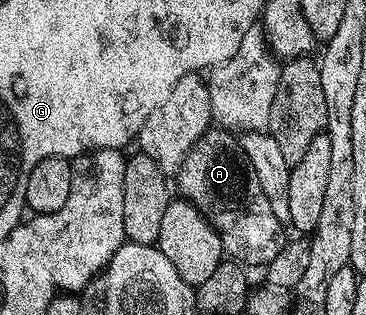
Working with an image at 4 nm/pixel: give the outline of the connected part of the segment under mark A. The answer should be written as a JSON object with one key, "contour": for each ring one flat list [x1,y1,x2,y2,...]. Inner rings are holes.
{"contour":[[211,128,187,152,175,175,180,197,209,222,219,236,221,249,234,262,246,267,264,267,287,243,286,227,271,212,271,203,251,168,238,135,224,128]]}

